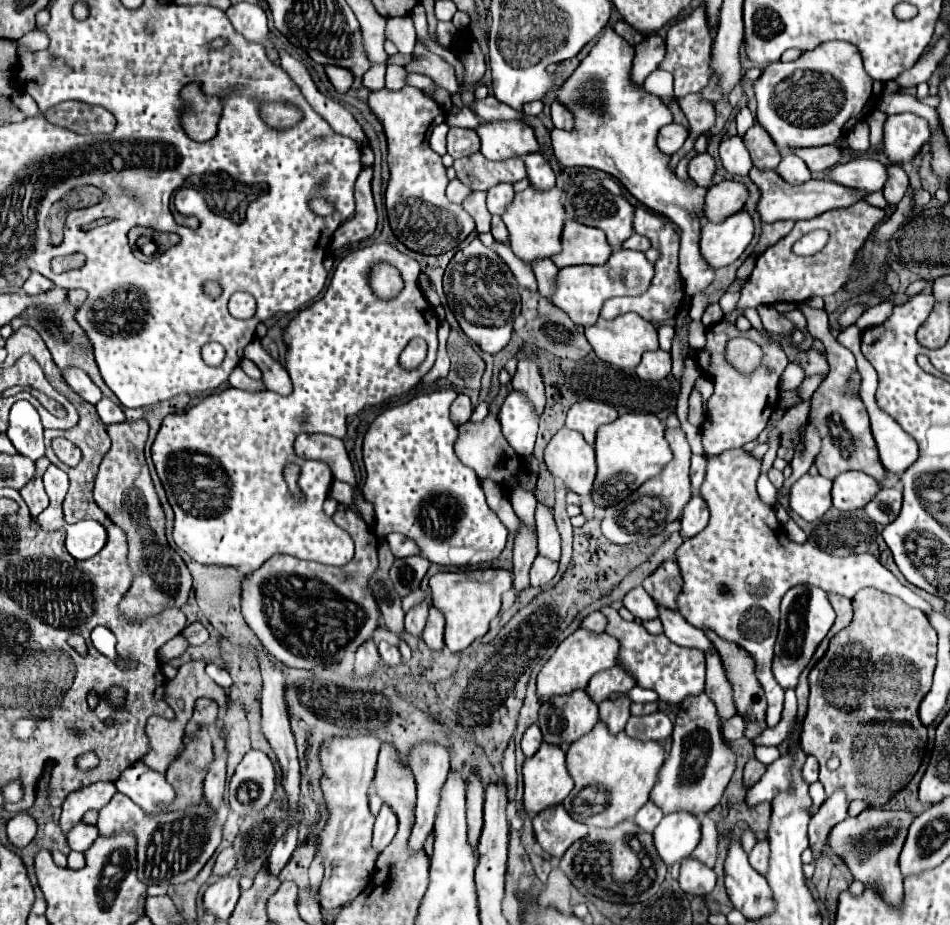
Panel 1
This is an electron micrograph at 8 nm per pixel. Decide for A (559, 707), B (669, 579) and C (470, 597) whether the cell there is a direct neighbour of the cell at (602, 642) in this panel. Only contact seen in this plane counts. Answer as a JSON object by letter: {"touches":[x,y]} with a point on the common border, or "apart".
{"A":{"touches":[563,694]},"B":"apart","C":"apart"}

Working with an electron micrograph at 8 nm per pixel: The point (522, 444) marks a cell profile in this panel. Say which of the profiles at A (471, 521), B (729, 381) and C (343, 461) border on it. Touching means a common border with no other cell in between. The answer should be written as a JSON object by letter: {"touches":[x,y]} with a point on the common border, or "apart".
{"A":"apart","B":"apart","C":"apart"}

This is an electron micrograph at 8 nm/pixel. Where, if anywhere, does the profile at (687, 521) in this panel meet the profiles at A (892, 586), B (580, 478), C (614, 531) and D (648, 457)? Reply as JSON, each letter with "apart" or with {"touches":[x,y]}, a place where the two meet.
{"A":{"touches":[708,518]},"B":"apart","C":{"touches":[685,505]},"D":"apart"}

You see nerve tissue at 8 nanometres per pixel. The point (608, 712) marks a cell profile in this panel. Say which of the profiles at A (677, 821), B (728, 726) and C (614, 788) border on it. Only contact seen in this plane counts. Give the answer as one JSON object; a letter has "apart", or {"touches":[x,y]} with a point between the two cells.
{"A":"apart","B":"apart","C":{"touches":[608,728]}}

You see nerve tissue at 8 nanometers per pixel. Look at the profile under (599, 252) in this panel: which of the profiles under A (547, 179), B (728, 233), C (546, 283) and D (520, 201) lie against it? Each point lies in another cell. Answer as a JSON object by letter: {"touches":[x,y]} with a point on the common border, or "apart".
{"A":"apart","B":"apart","C":{"touches":[554,264]},"D":{"touches":[560,240]}}

